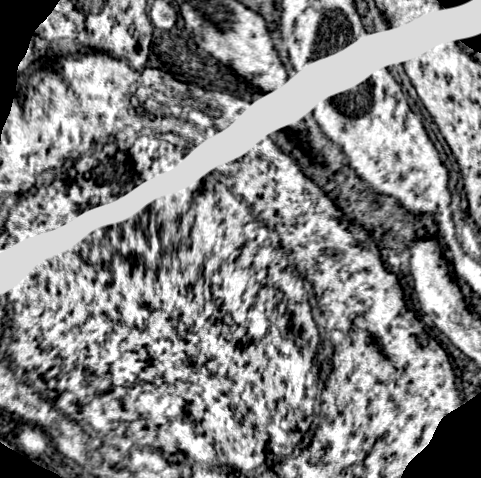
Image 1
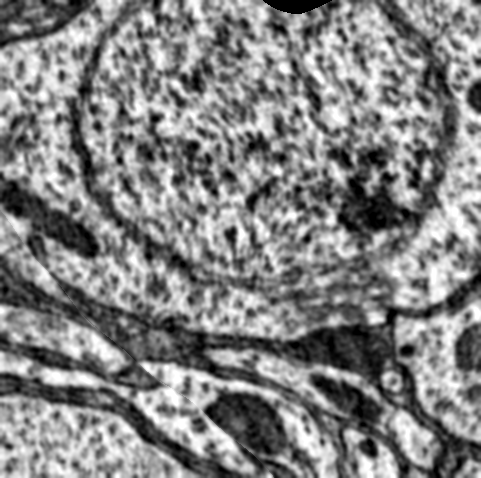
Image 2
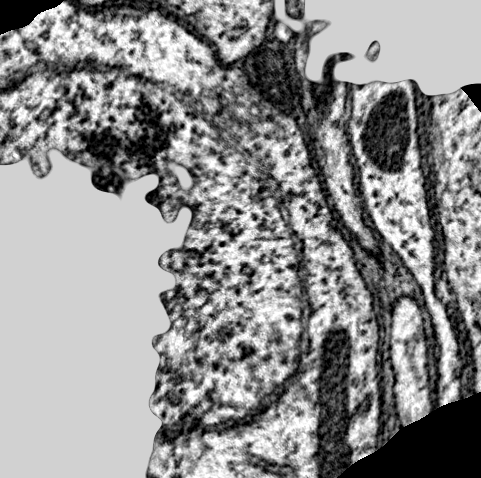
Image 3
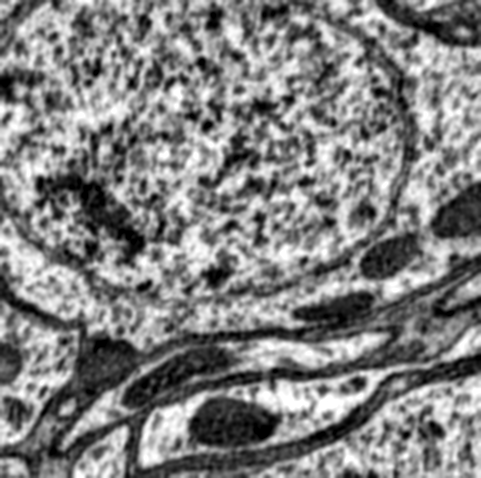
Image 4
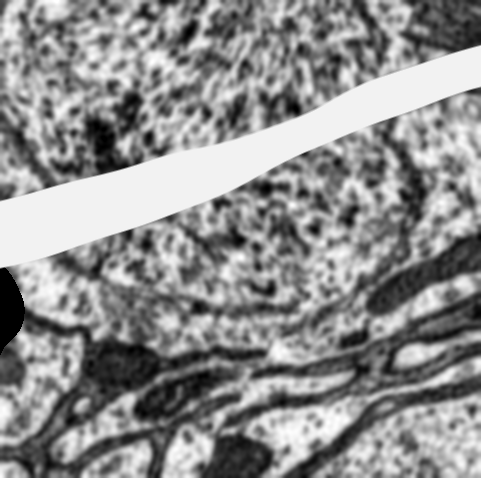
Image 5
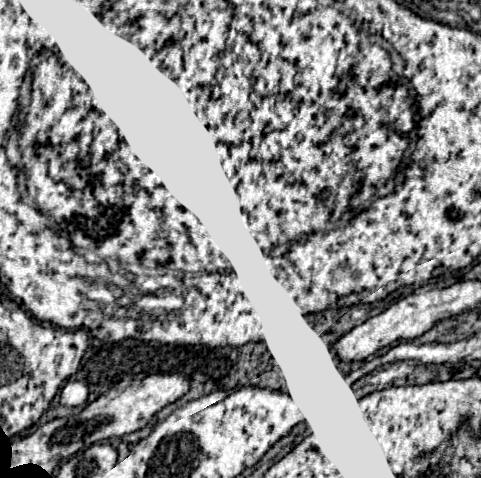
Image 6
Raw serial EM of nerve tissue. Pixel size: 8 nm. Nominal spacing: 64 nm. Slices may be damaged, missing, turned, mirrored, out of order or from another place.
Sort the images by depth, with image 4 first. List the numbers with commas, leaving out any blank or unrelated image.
4, 5, 3, 2, 1, 6

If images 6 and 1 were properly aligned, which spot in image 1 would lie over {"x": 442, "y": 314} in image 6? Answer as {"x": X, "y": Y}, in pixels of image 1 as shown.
{"x": 459, "y": 311}

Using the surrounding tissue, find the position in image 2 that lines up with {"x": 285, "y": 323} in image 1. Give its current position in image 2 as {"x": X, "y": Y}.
{"x": 152, "y": 191}

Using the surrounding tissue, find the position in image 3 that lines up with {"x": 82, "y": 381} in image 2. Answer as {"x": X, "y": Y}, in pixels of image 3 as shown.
{"x": 442, "y": 324}

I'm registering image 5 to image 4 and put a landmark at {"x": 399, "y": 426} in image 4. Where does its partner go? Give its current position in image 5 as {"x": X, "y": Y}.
{"x": 388, "y": 444}

